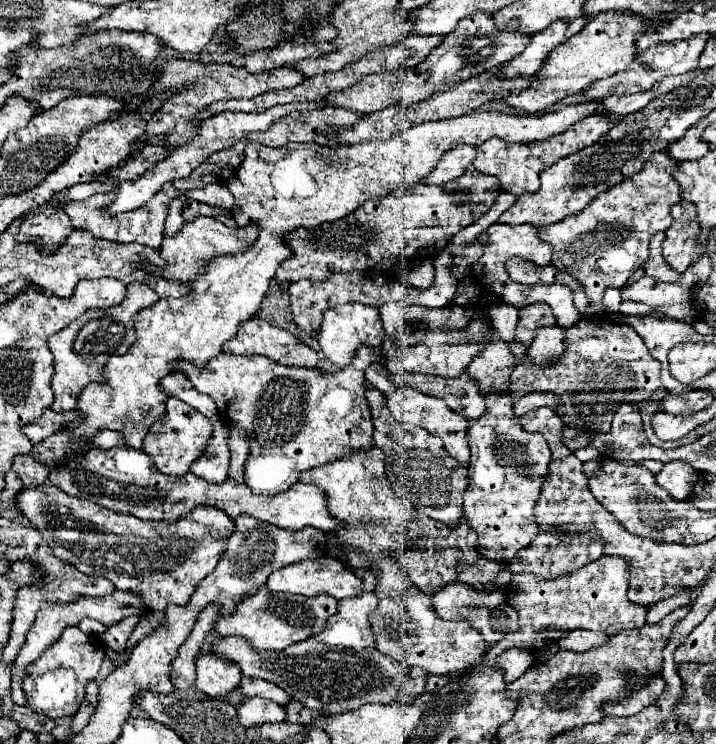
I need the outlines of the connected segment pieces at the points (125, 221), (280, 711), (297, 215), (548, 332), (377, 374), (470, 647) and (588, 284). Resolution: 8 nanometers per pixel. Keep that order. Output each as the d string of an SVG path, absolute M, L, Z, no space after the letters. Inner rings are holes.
M172 184L162 186L162 190L150 198L148 204L144 204L138 210L126 212L126 214L118 214L114 218L106 218L106 214L100 212L102 206L106 206L106 194L94 194L88 200L80 200L80 202L68 202L64 212L70 216L72 226L80 228L80 230L88 230L92 232L96 238L106 238L112 242L138 242L150 248L158 248L162 244L162 234L164 234L164 222L166 222L166 212L168 212L168 202L178 194L178 190Z
M244 698L238 708L238 716L244 728L270 724L270 722L286 722L286 712L280 704L264 700L264 698Z
M598 102L528 116L472 112L450 120L418 124L406 132L392 134L390 138L340 146L338 150L330 150L328 146L314 142L270 148L250 140L244 150L242 166L226 186L234 194L232 216L236 224L256 224L260 228L256 242L244 252L210 258L198 278L186 282L190 292L182 298L160 298L156 304L140 310L134 318L136 342L126 354L112 356L106 362L106 384L88 384L82 390L78 410L86 418L68 424L68 428L74 430L74 436L78 438L92 438L102 428L118 430L124 432L128 446L140 448L148 428L164 416L164 402L168 396L158 388L158 380L170 372L170 364L174 360L192 360L198 366L206 366L206 362L222 350L222 344L236 334L238 324L258 312L278 266L290 258L292 248L286 242L290 232L334 222L354 212L370 198L380 194L386 196L386 192L392 192L394 188L418 184L438 164L442 152L448 148L460 144L478 146L492 136L520 144L546 140L594 112L602 112Z
M550 326L550 328L540 328L536 332L536 338L528 350L532 362L536 364L546 364L550 360L558 360L564 354L566 342L564 342L564 330L560 326Z
M370 366L368 370L366 370L366 380L374 386L374 388L378 388L382 394L390 394L390 392L394 392L396 390L396 386L392 384L392 382L388 382L388 376L390 376L390 372L386 370L386 366Z
M372 446L372 450L352 450L352 454L344 454L342 458L310 468L300 474L300 480L322 486L328 494L328 510L348 524L334 534L344 544L356 546L374 556L376 564L372 568L378 576L374 592L378 594L380 604L370 616L370 624L376 634L378 650L408 666L420 666L430 674L454 674L476 666L488 652L490 644L484 642L482 634L470 622L450 622L436 616L430 596L424 596L424 592L411 582L395 560L395 555L402 553L399 550L418 548L418 544L402 536L410 522L414 518L432 518L444 524L442 512L440 518L436 518L438 508L420 506L418 514L416 508L414 513L414 506L408 500L398 498L390 490L390 482L384 474L384 452L378 446Z
M666 152L652 154L638 174L594 198L582 214L540 228L538 236L554 250L552 264L582 280L584 294L590 298L590 306L582 312L582 318L592 318L602 308L602 288L626 286L628 276L646 262L650 238L670 228L670 208L682 200L682 186L674 182L672 172L674 162L670 162ZM618 228L624 228L624 236Z

